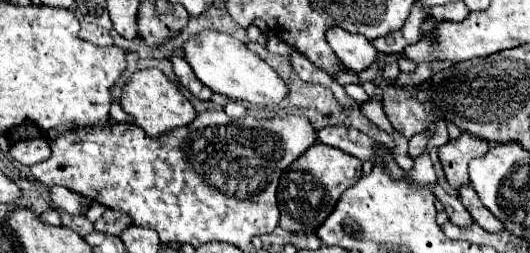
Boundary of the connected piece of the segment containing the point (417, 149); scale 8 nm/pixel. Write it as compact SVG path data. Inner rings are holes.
M424 131L424 133L416 133L416 135L408 141L408 155L410 155L410 159L416 159L416 157L426 149L428 139L430 139L430 131Z

